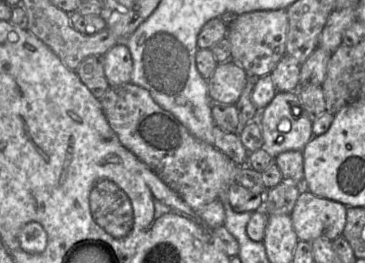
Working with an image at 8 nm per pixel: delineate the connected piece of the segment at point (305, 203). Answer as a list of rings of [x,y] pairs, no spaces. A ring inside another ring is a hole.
[[[302,188],[290,216],[300,241],[313,242],[318,238],[333,241],[342,236],[346,210],[343,203],[318,197]]]

